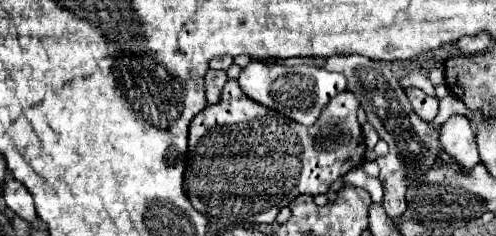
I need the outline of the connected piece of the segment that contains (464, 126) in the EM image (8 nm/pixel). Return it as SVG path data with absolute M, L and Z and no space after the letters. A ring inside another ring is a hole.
M453 114L441 128L439 128L439 142L447 154L451 154L461 168L471 170L479 164L479 152L473 136L471 120L465 116Z

